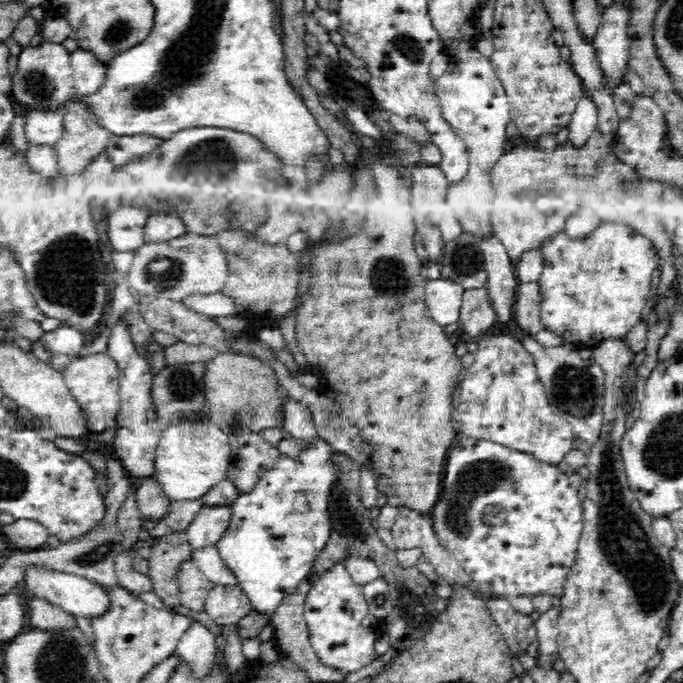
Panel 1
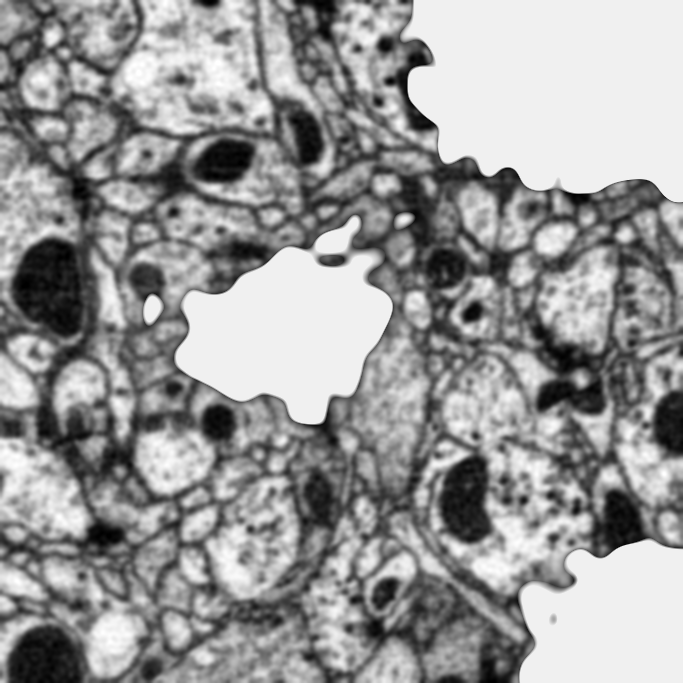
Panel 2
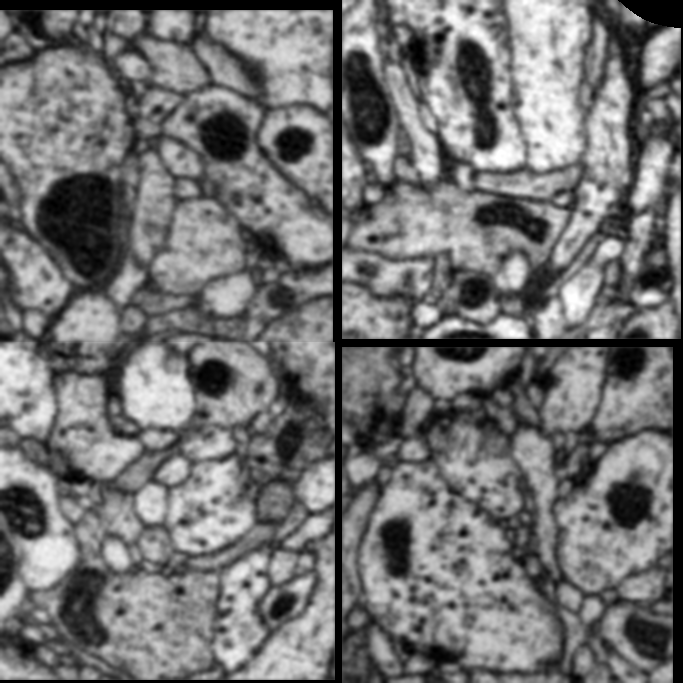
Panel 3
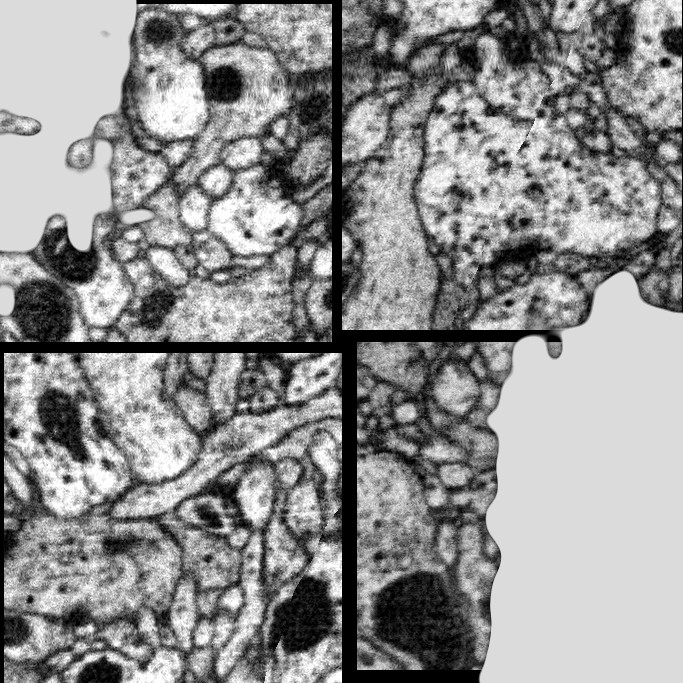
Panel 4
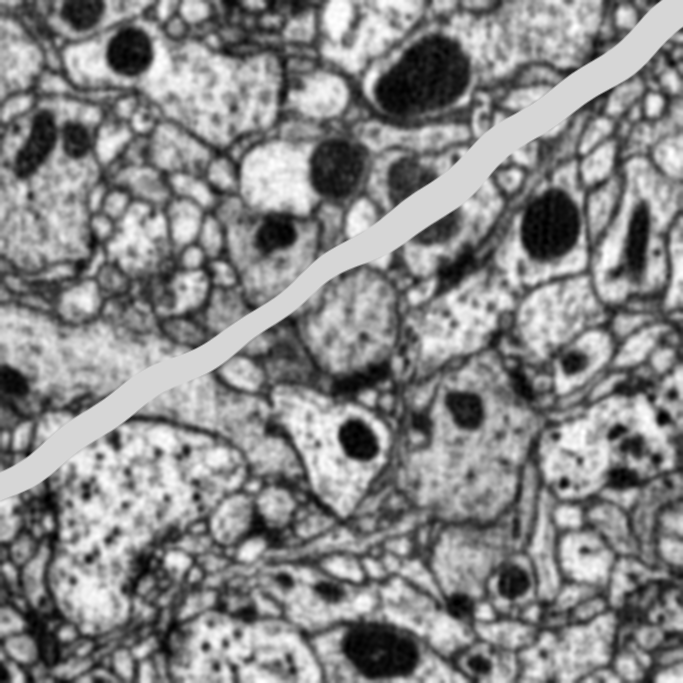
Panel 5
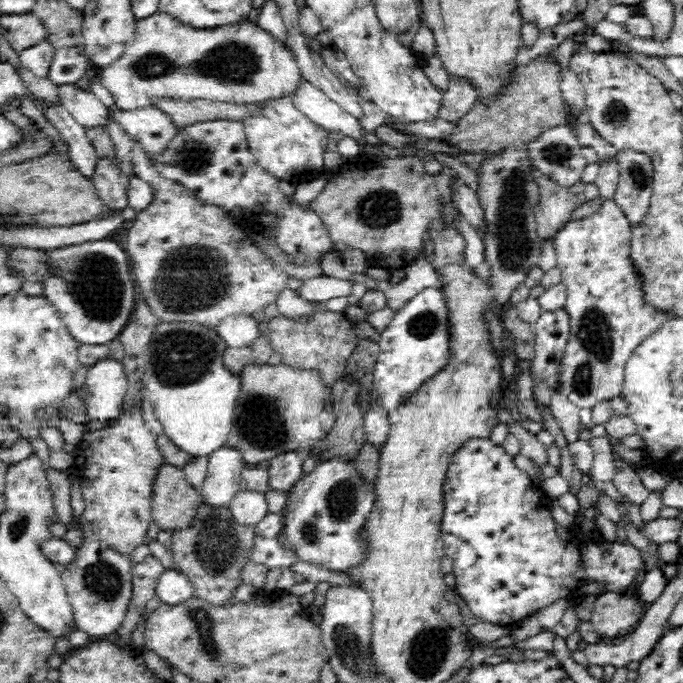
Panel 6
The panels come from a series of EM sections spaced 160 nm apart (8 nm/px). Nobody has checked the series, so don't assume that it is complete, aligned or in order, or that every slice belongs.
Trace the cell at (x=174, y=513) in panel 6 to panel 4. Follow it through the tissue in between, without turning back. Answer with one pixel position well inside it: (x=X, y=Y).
(x=160, y=218)

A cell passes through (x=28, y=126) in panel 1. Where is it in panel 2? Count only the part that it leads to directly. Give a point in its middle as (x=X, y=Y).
(x=49, y=128)

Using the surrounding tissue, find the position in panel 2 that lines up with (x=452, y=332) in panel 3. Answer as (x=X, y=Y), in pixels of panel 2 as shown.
(x=439, y=313)

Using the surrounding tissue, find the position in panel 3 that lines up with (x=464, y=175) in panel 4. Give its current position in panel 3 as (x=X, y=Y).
(x=410, y=549)

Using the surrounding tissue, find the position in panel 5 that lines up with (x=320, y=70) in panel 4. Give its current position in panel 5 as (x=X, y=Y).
(x=294, y=338)

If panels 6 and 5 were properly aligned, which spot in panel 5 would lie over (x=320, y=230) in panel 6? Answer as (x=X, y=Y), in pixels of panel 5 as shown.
(x=463, y=345)

